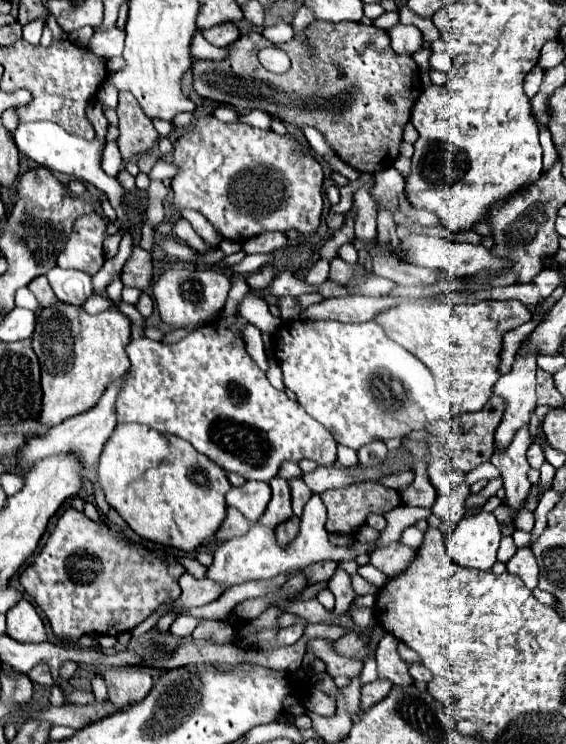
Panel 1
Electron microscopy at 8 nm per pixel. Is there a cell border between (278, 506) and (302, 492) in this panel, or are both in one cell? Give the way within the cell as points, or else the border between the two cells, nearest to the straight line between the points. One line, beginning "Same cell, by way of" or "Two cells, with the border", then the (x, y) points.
Two cells, with the border (288, 481), (291, 494), (293, 516)

